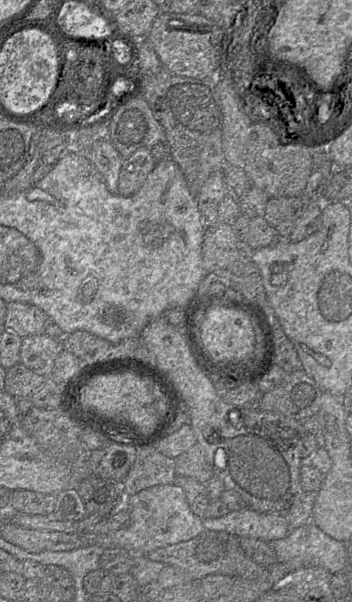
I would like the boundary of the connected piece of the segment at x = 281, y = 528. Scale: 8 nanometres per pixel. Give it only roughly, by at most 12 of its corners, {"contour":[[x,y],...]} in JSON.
{"contour":[[304,492],[285,516],[250,508],[202,519],[206,530],[265,542],[311,521],[317,497]]}

